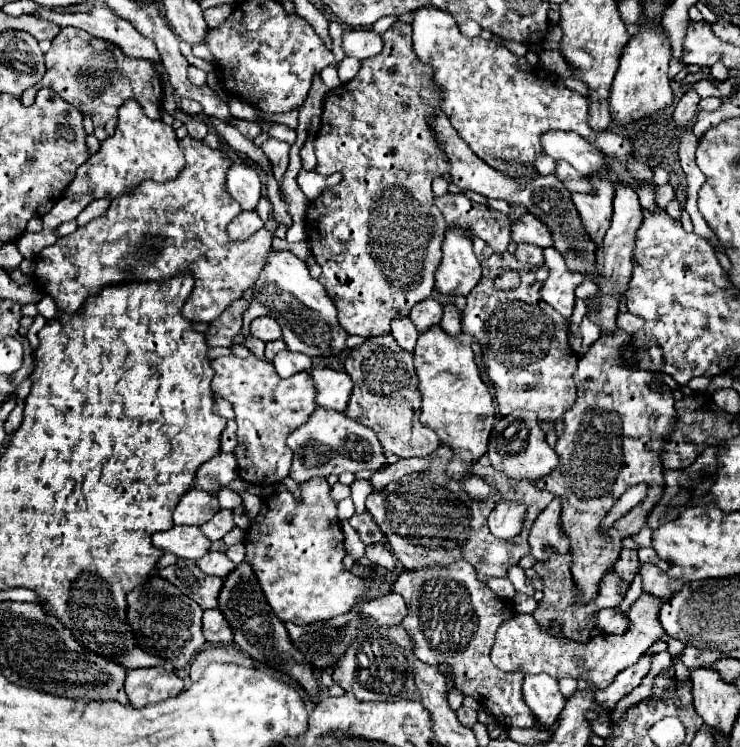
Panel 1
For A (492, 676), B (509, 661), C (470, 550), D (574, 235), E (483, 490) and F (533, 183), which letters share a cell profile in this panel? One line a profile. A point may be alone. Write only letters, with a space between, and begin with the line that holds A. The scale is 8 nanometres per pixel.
A
B
C
D F
E

